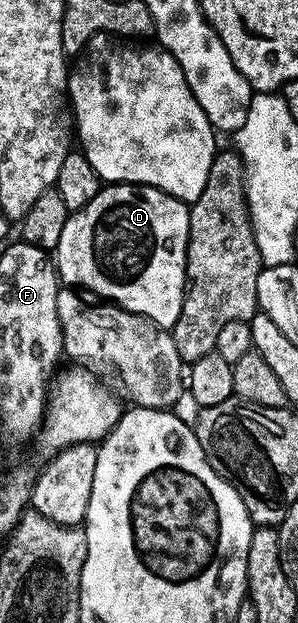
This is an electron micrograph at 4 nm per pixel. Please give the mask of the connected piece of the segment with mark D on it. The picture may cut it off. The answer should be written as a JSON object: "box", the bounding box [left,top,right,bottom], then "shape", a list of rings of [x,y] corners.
{"box":[53,184,190,328],"shape":[[[107,184],[100,187],[93,202],[70,213],[65,230],[61,230],[61,242],[57,242],[53,249],[55,270],[60,281],[67,286],[88,288],[99,295],[96,297],[114,302],[126,312],[144,316],[159,328],[174,328],[181,314],[183,291],[187,288],[190,213],[190,207],[184,201],[147,184]]]}

